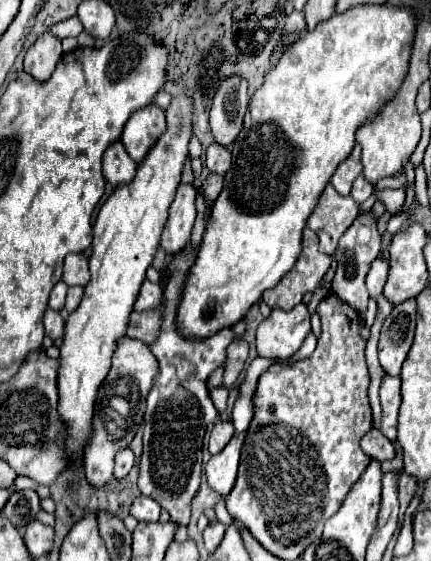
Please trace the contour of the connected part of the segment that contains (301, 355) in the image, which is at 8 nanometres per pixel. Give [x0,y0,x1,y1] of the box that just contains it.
[291,331,317,359]

